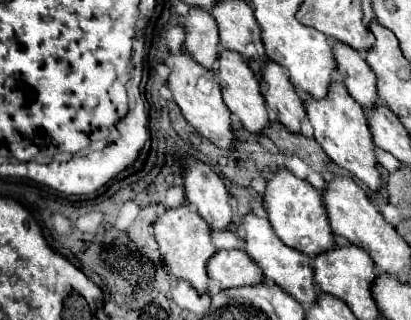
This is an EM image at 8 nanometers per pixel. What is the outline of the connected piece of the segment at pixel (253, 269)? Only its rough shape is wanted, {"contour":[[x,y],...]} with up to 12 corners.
{"contour":[[220,250],[208,276],[220,288],[256,286],[260,266],[242,250]]}

